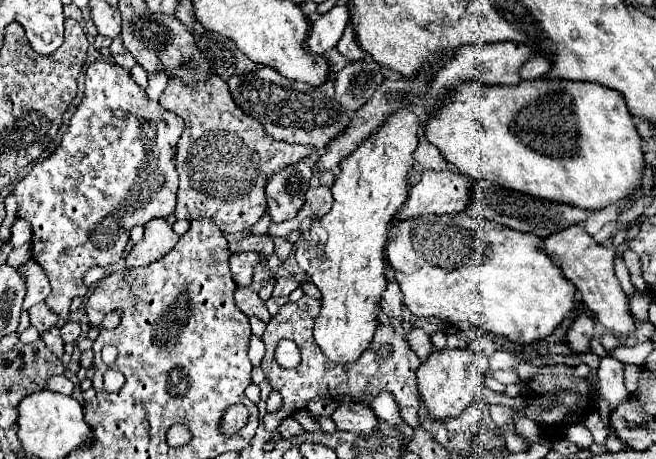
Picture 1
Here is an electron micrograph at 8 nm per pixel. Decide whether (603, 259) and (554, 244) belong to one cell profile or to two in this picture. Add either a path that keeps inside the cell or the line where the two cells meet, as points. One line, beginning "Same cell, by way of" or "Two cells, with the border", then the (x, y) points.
Same cell, by way of (580, 252)

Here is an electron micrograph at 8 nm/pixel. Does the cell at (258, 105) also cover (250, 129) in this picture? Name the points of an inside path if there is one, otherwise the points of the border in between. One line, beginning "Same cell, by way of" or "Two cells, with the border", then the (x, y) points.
Two cells, with the border (228, 82), (229, 91), (235, 103), (249, 117), (254, 117), (259, 121), (273, 139), (284, 141), (285, 143), (311, 146), (316, 150)

